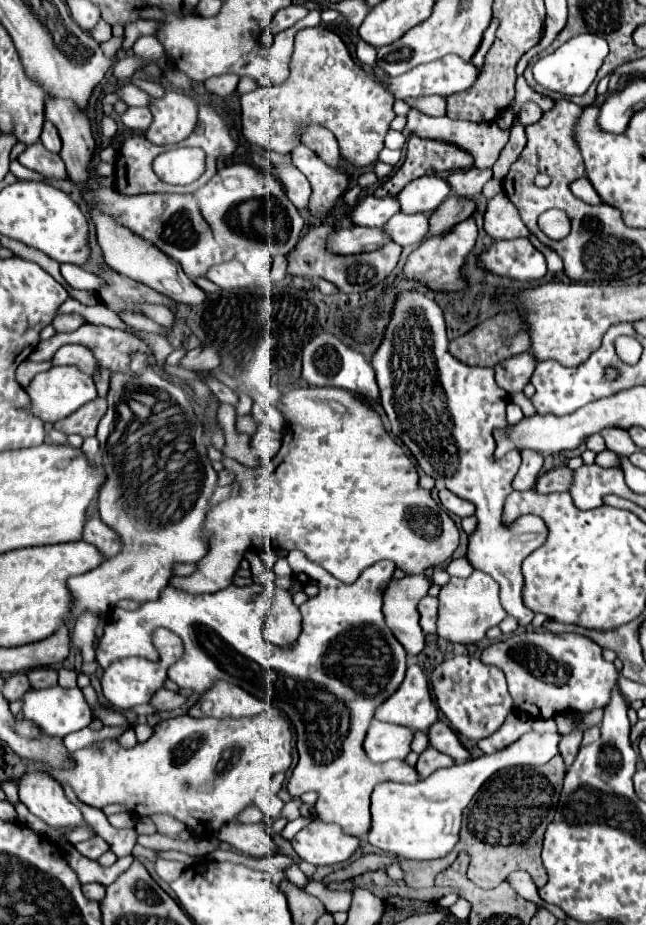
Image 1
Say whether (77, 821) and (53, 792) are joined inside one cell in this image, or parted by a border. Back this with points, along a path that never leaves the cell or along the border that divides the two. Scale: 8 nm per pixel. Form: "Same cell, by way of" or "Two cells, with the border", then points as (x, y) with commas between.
Same cell, by way of (64, 806)

